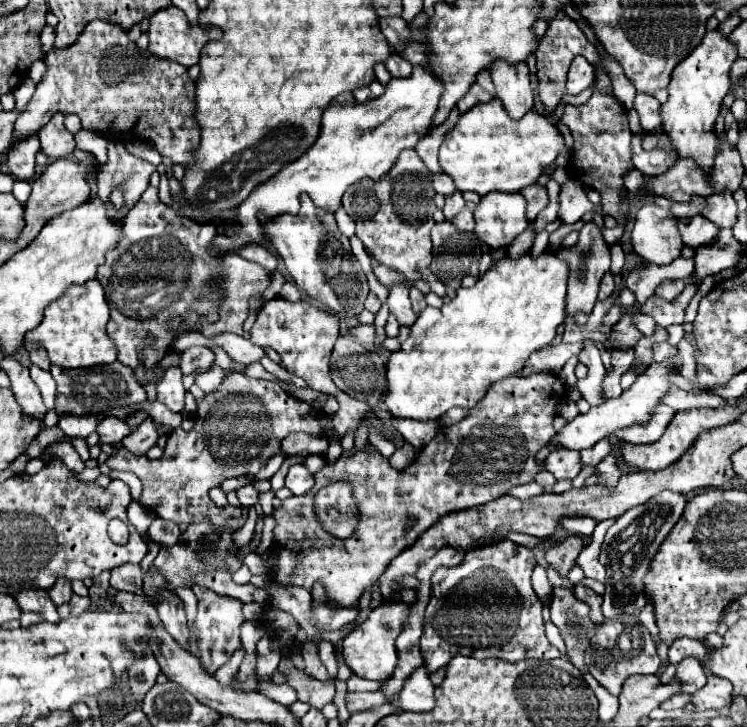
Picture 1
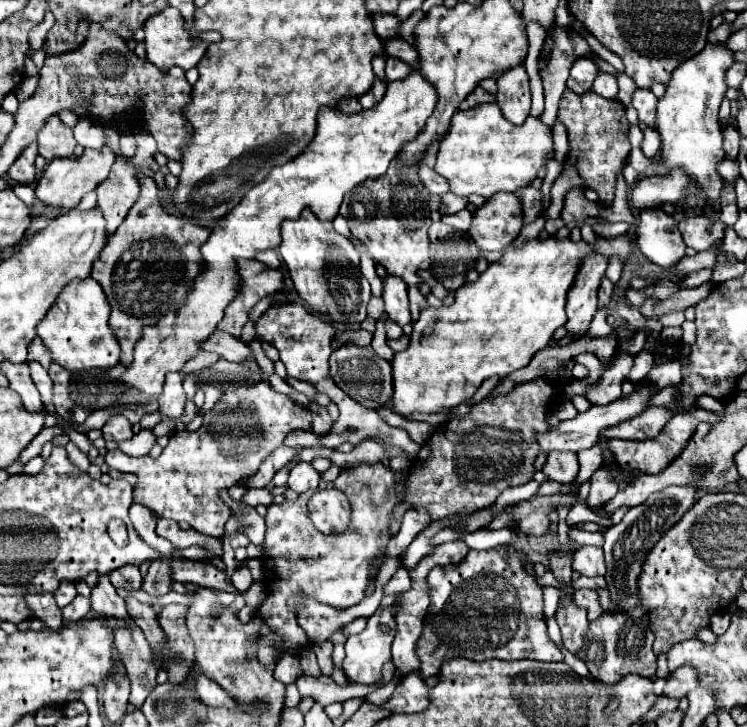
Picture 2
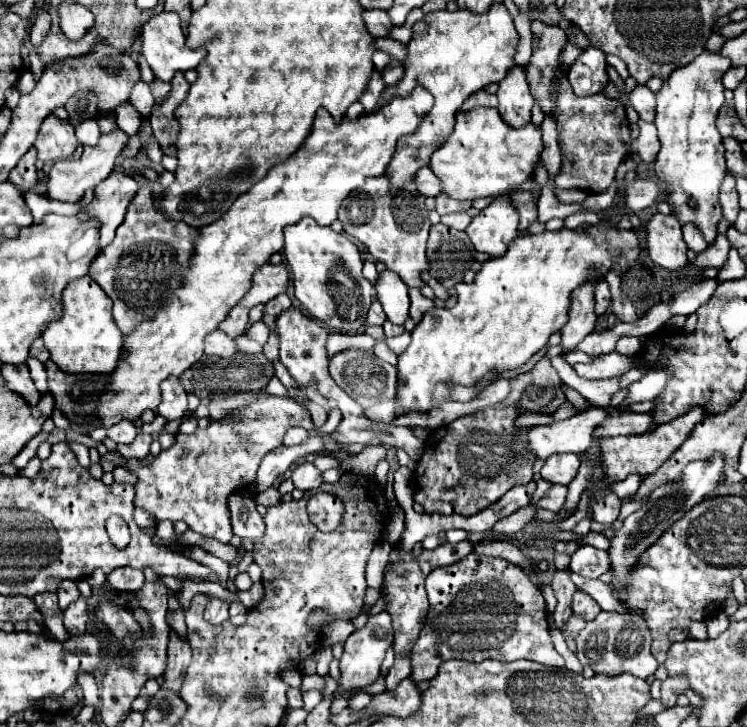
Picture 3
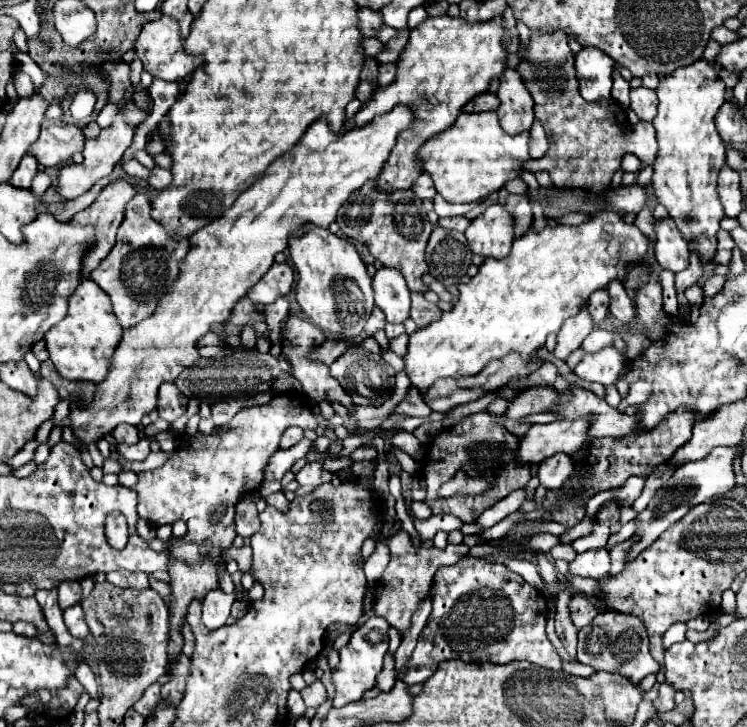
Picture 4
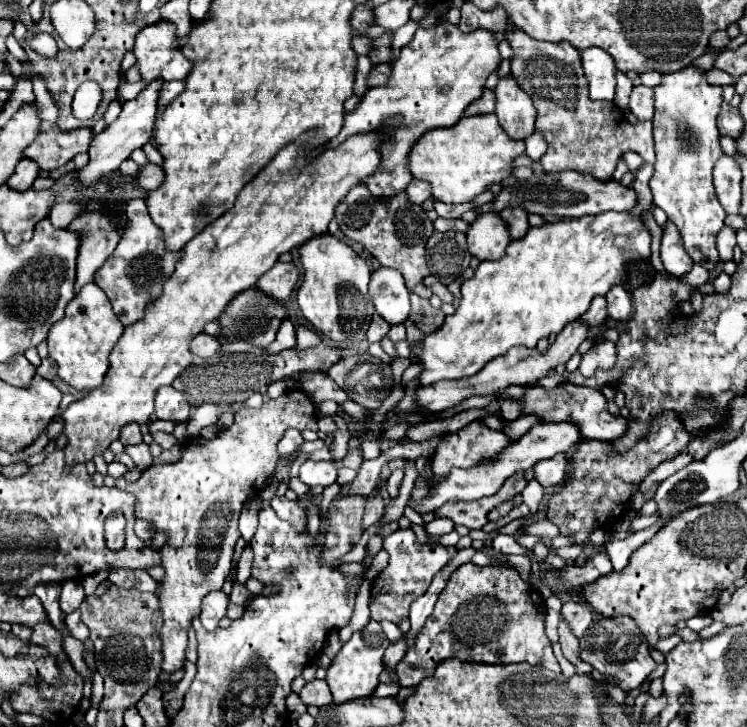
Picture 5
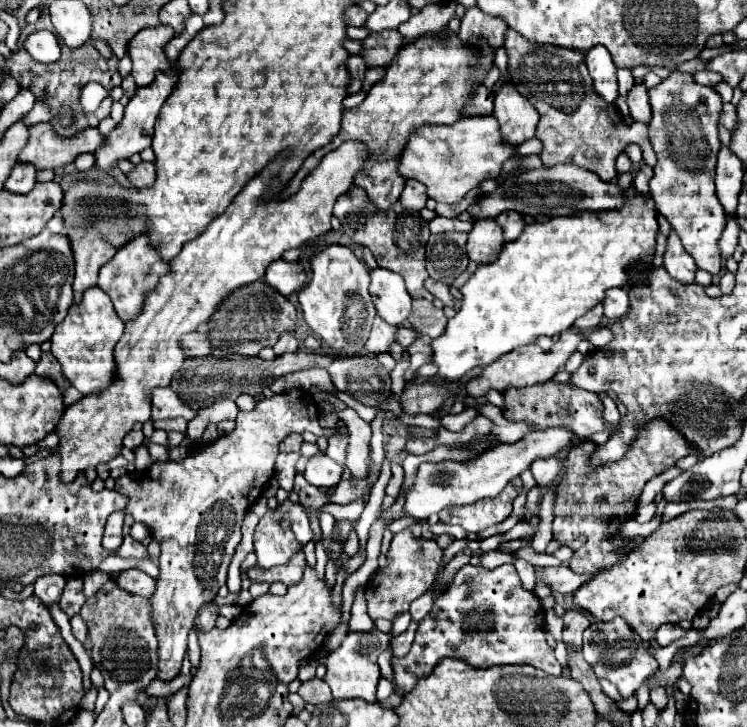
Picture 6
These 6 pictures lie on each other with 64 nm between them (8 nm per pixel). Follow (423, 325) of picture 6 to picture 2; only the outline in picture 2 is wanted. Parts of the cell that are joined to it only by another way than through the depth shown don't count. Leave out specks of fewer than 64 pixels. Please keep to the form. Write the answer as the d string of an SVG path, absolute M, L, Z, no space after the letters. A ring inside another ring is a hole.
M412 286L412 288L410 288L410 312L412 312L412 320L418 320L420 312L422 312L424 308L428 308L426 298L418 292L416 286Z

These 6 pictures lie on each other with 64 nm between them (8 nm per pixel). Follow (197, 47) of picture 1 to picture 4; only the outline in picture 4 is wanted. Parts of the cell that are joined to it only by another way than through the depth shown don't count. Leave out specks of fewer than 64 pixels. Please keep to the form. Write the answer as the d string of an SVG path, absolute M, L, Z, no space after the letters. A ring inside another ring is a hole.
M160 16L158 20L152 20L152 22L144 24L134 48L136 48L136 56L142 60L144 68L154 78L162 78L162 80L168 82L177 81L178 78L186 78L202 62L202 56L192 56L192 54L184 52L182 38L180 38L180 28L178 28L176 20L172 20L170 16Z

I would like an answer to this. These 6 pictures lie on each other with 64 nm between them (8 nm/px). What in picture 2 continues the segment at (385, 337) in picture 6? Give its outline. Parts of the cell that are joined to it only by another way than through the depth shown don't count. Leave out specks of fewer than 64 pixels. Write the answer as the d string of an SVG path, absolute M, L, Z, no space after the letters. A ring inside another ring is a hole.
M372 296L370 302L368 302L368 316L372 316L374 320L378 320L382 314L384 314L384 302L382 302L382 298Z

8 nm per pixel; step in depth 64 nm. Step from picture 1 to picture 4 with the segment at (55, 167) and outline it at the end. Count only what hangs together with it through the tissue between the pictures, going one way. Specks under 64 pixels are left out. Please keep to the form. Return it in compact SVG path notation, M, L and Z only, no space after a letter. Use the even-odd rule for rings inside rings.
M126 104L126 110L124 110L124 116L118 114L112 122L110 128L102 130L100 136L96 140L86 140L86 146L84 146L84 162L82 164L68 164L68 166L62 166L60 172L58 172L58 186L56 186L56 194L64 200L74 200L78 196L82 196L84 192L88 192L98 180L106 178L110 172L112 172L112 166L116 166L124 154L124 150L132 144L132 138L134 138L134 132L136 132L136 126L146 118L146 114L142 110L138 110L134 104Z

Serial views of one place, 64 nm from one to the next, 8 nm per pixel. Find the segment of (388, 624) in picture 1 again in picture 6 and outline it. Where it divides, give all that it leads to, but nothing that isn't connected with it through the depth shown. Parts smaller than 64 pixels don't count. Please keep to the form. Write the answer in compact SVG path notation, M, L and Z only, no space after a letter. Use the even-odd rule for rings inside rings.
M372 628L368 632L350 632L342 646L328 654L326 662L326 676L324 682L332 688L332 696L336 700L346 700L346 698L362 698L368 702L376 700L376 686L380 680L380 668L376 664L376 658L388 648L390 638L382 634L378 628Z

